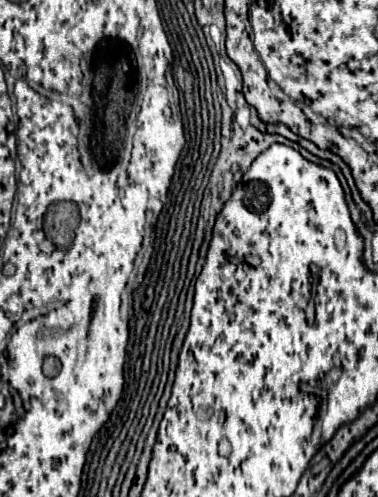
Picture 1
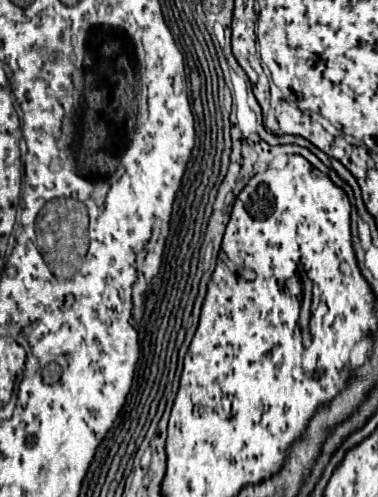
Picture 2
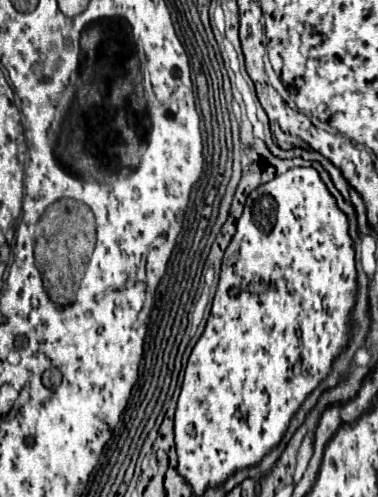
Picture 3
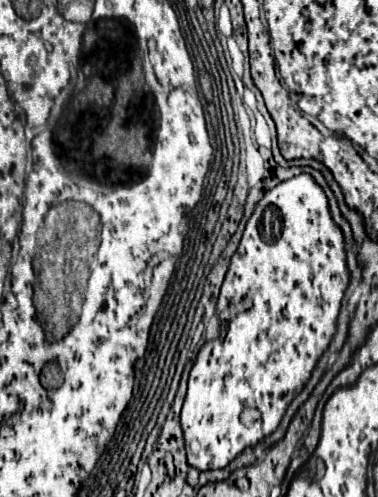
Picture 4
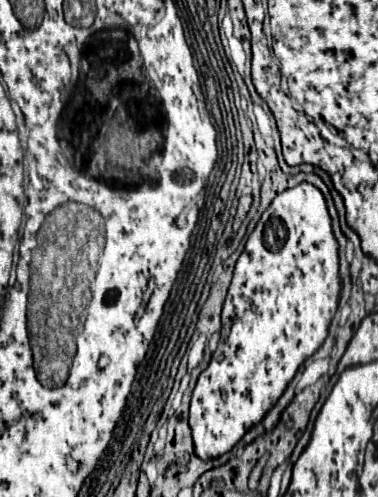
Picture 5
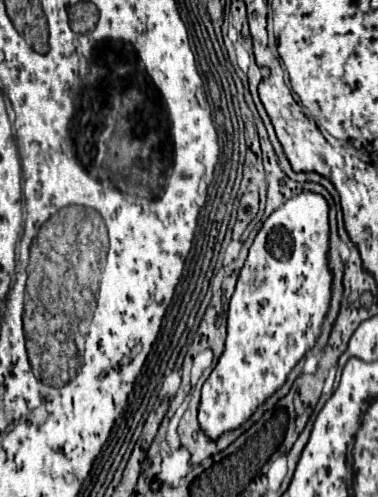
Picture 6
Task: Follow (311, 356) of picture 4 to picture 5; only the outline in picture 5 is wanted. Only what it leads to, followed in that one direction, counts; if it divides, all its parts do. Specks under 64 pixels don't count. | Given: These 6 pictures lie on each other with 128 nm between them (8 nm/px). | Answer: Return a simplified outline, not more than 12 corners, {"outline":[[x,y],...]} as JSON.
{"outline":[[308,182],[262,212],[192,392],[230,452],[328,336],[338,242]]}

